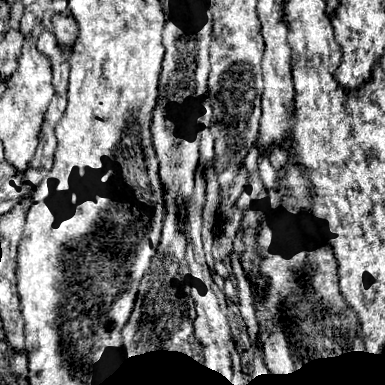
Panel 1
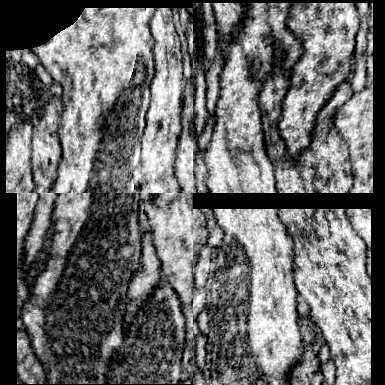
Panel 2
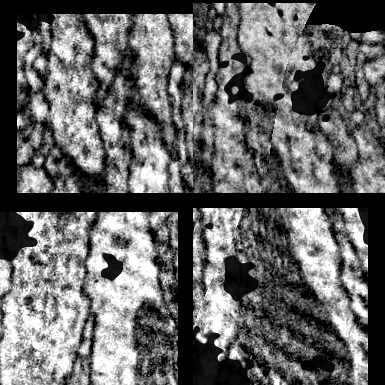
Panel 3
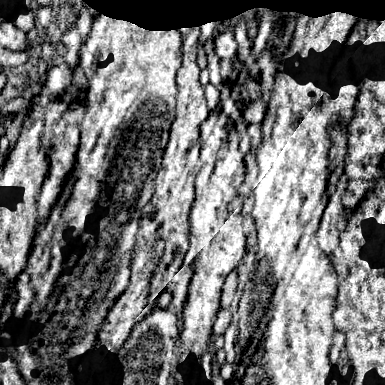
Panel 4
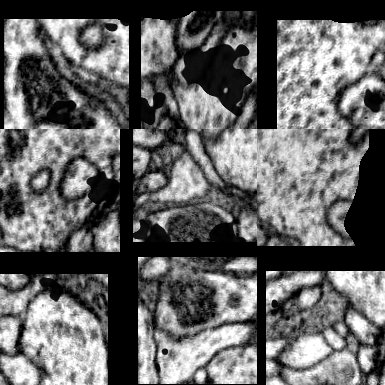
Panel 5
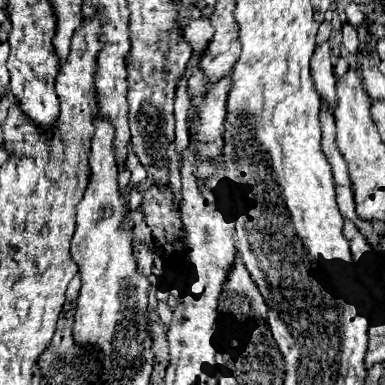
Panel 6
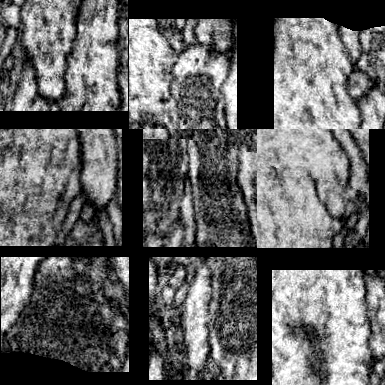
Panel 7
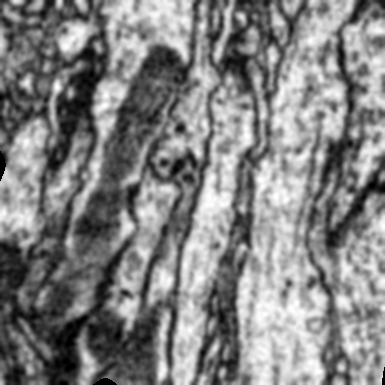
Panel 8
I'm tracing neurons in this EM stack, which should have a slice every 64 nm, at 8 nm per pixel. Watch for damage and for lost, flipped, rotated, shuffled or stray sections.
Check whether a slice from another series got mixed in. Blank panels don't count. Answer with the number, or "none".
5

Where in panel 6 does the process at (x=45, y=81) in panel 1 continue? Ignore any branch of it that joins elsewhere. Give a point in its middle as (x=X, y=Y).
(x=373, y=177)

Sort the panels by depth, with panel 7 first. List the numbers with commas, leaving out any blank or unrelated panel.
7, 1, 6, 3, 2, 4, 8

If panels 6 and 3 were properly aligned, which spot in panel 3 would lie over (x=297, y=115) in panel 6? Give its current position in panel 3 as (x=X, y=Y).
(x=309, y=151)

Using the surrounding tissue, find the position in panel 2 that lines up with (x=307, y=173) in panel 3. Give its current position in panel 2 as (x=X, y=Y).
(x=78, y=152)

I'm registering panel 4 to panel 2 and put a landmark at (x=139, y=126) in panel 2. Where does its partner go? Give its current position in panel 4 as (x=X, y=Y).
(x=157, y=162)

